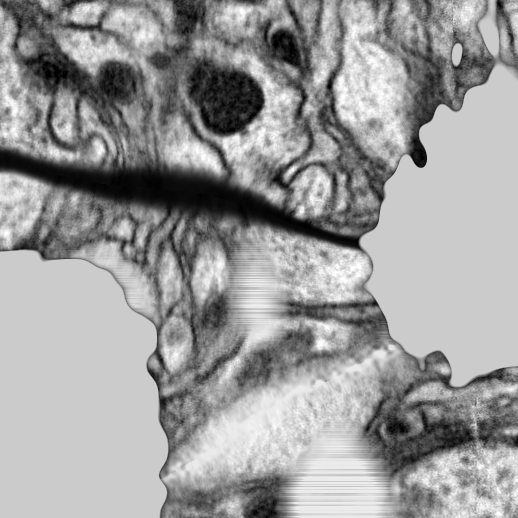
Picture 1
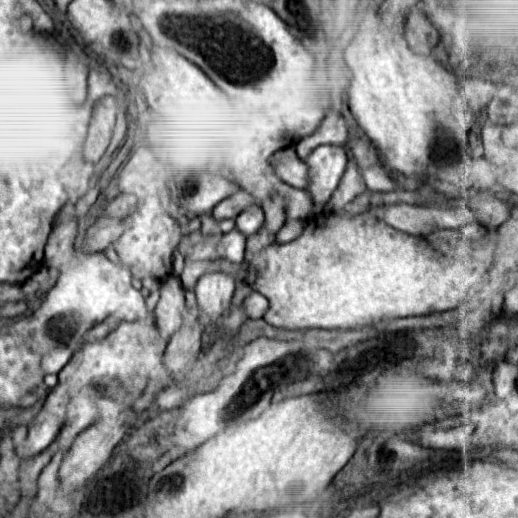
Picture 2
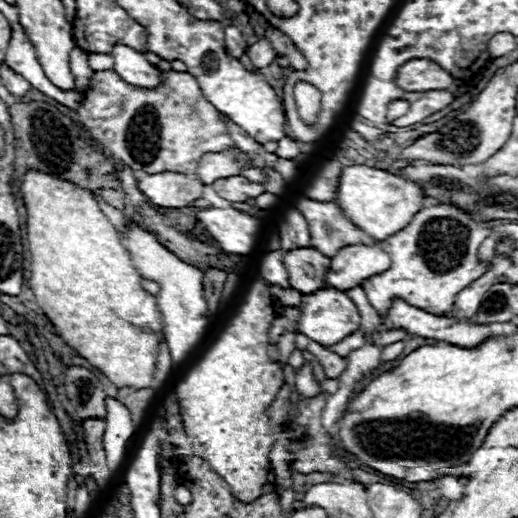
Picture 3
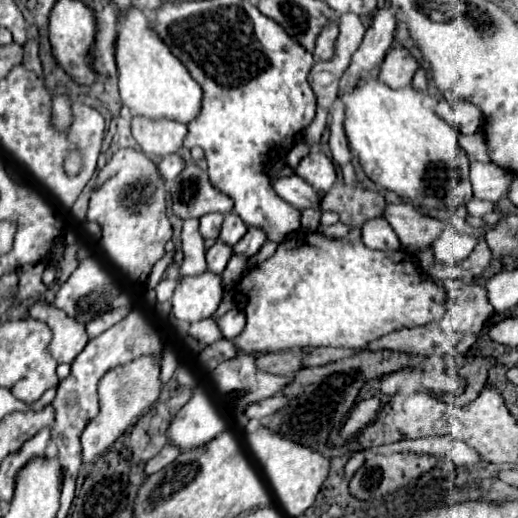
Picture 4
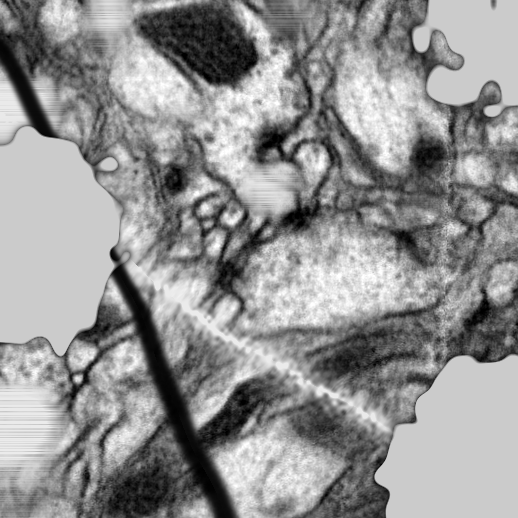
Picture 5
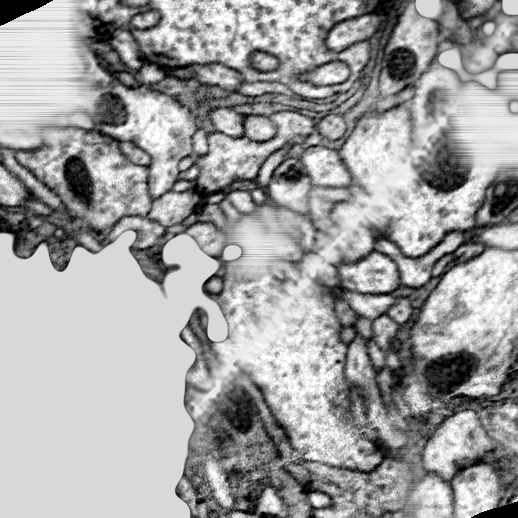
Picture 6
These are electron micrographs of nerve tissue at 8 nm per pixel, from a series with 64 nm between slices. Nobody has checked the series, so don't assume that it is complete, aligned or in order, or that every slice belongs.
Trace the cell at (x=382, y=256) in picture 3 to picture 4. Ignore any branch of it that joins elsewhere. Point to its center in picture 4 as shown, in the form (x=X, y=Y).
(x=293, y=190)

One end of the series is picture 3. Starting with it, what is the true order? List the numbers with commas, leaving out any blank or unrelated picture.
3, 1, 6, 2, 5, 4

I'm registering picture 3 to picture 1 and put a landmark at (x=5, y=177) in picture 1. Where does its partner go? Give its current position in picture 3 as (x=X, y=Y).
(x=350, y=28)

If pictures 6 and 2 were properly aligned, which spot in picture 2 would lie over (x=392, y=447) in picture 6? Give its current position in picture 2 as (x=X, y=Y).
(x=490, y=217)

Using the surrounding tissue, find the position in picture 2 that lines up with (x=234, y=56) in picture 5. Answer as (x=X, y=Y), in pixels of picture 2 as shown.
(x=254, y=58)

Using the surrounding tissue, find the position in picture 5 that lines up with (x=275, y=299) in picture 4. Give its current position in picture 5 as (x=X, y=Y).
(x=272, y=283)

